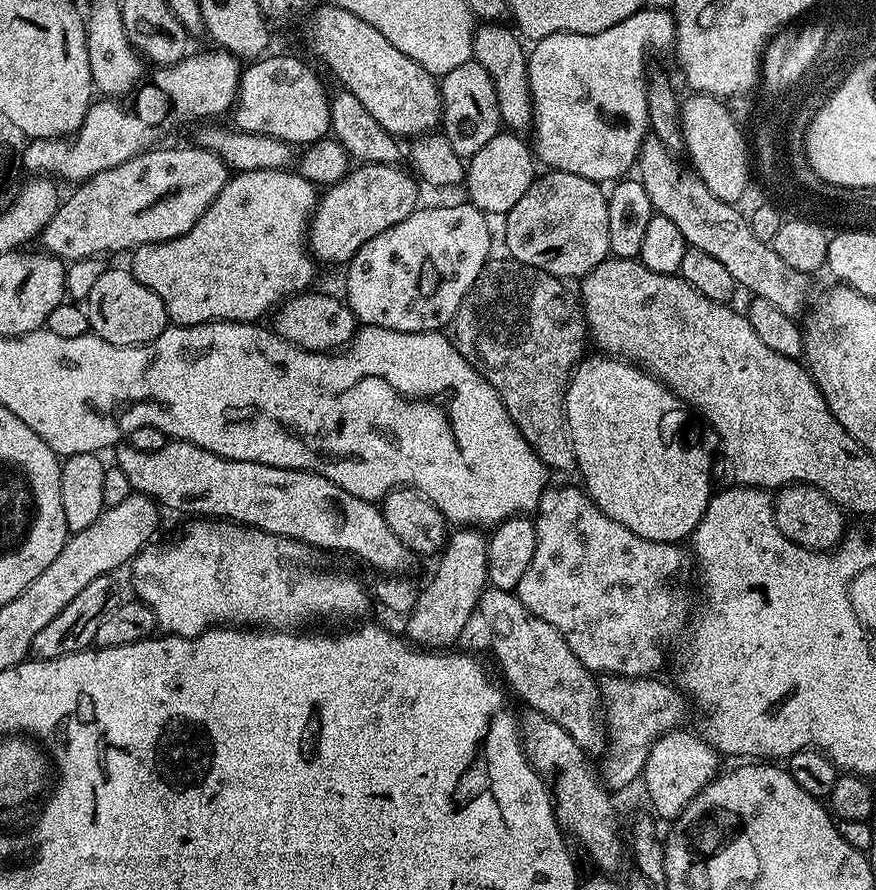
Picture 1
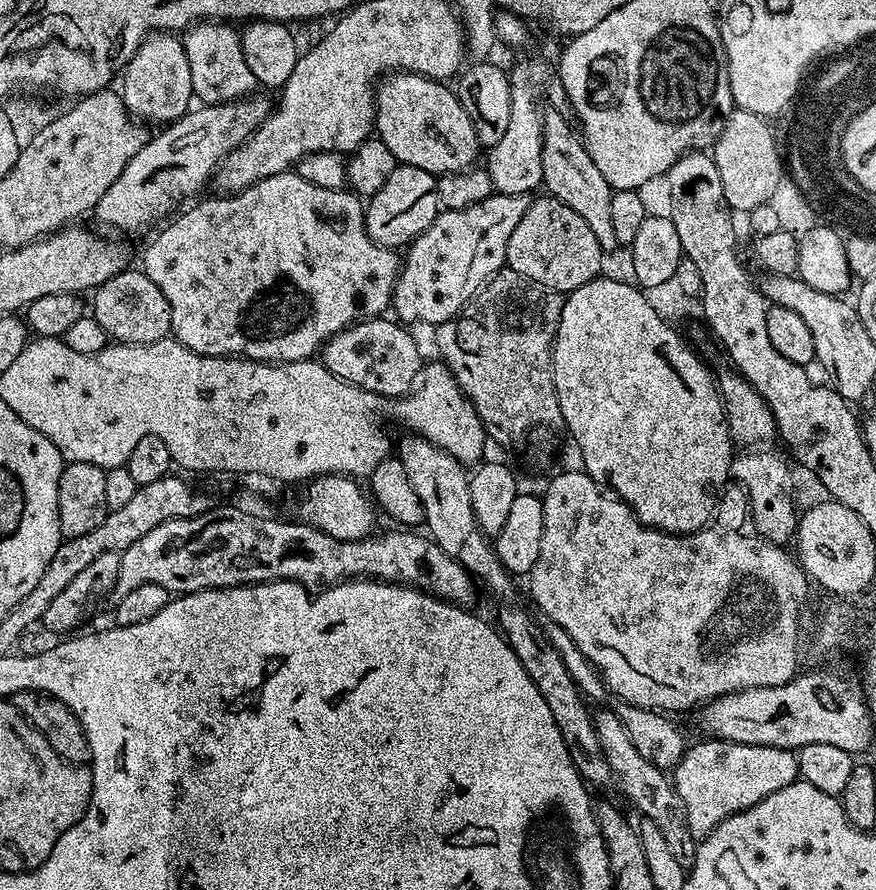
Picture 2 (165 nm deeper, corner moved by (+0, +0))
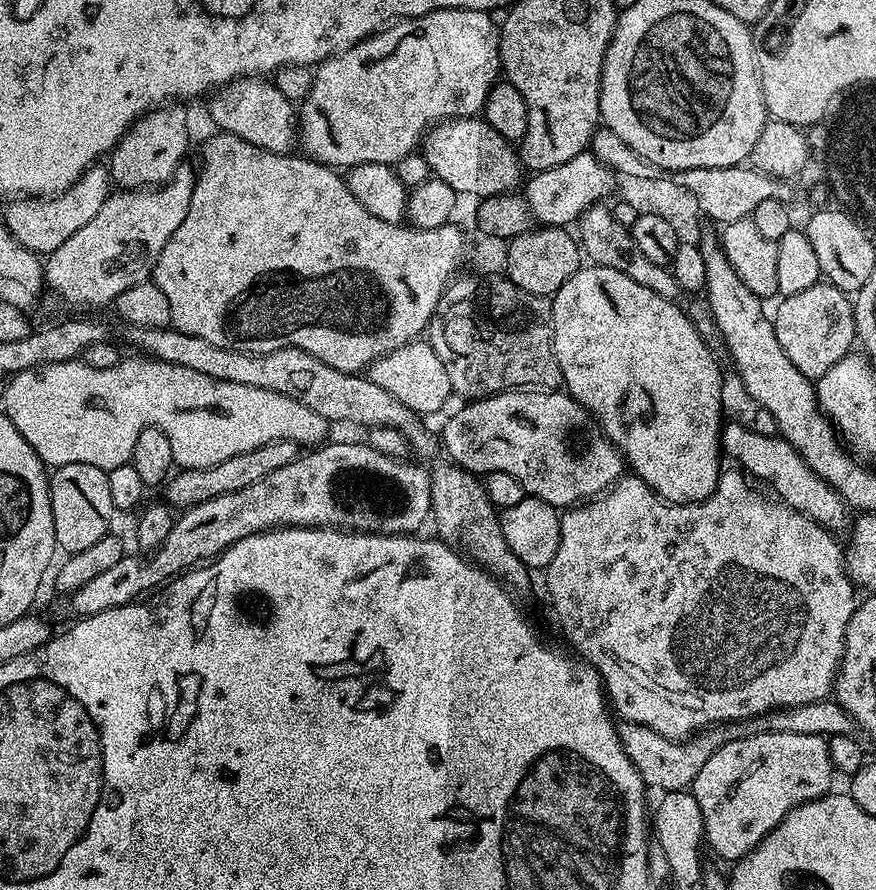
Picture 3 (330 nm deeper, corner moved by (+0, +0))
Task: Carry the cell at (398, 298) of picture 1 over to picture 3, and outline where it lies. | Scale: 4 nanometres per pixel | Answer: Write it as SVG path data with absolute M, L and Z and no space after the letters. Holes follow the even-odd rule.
M585 150L570 158L570 162L562 162L562 166L529 175L526 188L527 184L526 199L533 221L540 226L563 228L575 225L587 208L608 198L604 196L613 195L614 173L592 156L590 151Z

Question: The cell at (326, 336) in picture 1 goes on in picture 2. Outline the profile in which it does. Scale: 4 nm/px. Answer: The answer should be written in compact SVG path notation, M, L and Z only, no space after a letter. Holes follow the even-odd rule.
M388 318L359 320L357 324L342 329L326 341L318 356L326 370L340 380L385 398L395 398L403 396L417 383L422 359L415 338L408 333L411 331L395 319L384 319Z

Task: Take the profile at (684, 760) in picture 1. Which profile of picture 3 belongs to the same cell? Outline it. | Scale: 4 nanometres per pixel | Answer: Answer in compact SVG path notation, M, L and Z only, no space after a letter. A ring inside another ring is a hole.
M753 732L726 742L721 748L714 750L710 758L706 758L706 766L698 770L698 778L694 778L690 789L690 795L696 799L695 811L698 813L702 836L707 847L709 844L722 859L729 862L741 860L746 853L757 848L762 838L769 836L780 825L782 818L786 818L791 808L829 795L833 791L832 776L834 777L834 769L830 750L827 739L823 736Z

